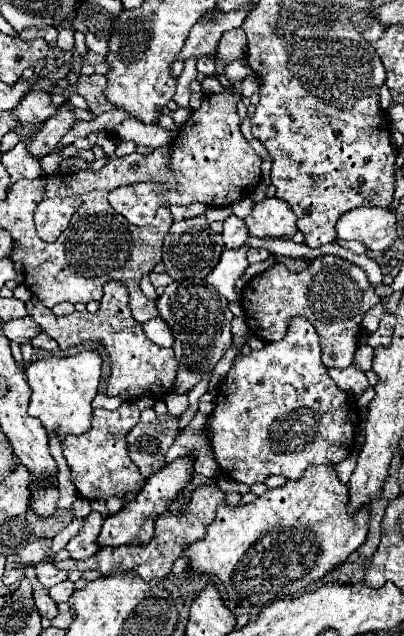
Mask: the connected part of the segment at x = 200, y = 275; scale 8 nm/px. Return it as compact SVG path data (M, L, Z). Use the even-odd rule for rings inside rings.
M205 216L173 222L171 230L167 232L167 236L163 240L165 272L169 276L173 276L173 280L187 280L187 278L203 280L217 266L221 252L223 252L223 248L215 242L215 232L207 224Z

